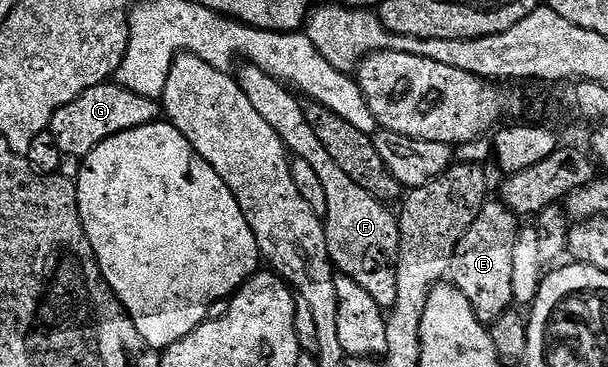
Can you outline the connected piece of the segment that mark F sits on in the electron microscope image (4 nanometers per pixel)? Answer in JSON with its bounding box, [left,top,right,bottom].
[237,65,399,309]

